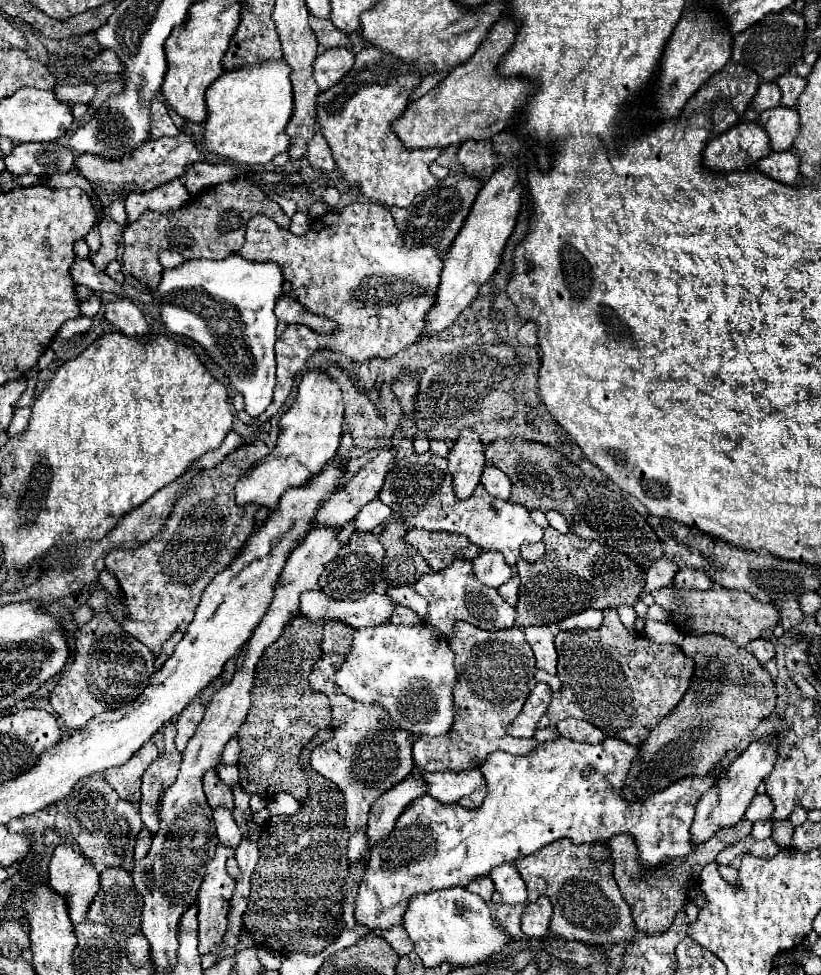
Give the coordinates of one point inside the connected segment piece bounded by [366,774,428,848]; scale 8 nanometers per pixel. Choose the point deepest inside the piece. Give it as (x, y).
(387, 810)

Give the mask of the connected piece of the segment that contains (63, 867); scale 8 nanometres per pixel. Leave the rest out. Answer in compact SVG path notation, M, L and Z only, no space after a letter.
M62 844L54 848L48 874L50 886L66 898L74 924L82 922L98 892L100 874L94 870L94 864L72 846Z

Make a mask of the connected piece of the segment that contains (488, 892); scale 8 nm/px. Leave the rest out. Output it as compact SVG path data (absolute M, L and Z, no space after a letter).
M482 876L482 878L474 880L474 882L470 882L466 888L468 888L470 892L474 892L474 894L482 896L482 900L484 900L484 902L490 902L490 900L492 900L492 894L494 894L494 884L492 884L490 876Z

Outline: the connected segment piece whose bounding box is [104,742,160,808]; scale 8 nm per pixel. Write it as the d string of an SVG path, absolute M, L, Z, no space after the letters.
M146 742L126 764L118 768L110 768L110 772L104 772L104 780L118 792L122 800L132 802L136 808L142 800L140 782L146 768L158 758L158 748L152 742Z

